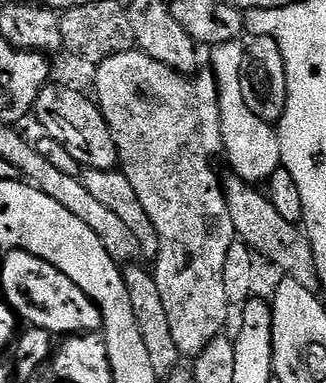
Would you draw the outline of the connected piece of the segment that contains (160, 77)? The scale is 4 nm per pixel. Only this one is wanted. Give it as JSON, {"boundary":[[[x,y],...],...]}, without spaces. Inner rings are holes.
{"boundary":[[[141,51],[112,55],[97,62],[96,69],[93,96],[112,131],[120,171],[132,183],[144,211],[148,211],[148,219],[156,227],[156,235],[160,235],[160,251],[152,272],[172,326],[172,340],[179,354],[187,353],[187,358],[193,359],[212,339],[223,336],[222,328],[232,312],[228,295],[224,295],[224,259],[228,259],[228,247],[234,245],[236,234],[222,193],[222,181],[214,170],[214,156],[223,152],[218,84],[209,71],[197,75],[178,73]]]}

